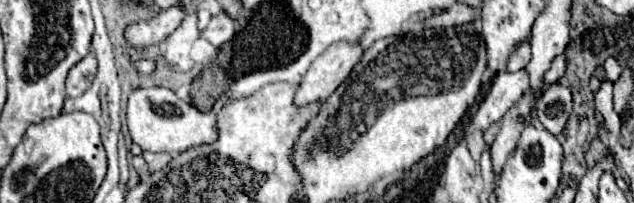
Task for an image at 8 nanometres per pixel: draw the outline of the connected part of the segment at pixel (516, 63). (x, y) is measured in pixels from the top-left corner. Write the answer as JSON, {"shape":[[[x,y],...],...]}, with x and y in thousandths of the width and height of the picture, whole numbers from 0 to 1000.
{"shape":[[[826,207],[826,217],[820,217],[820,236],[814,236],[811,276],[804,286],[801,345],[804,345],[804,355],[817,355],[817,345],[830,335],[833,305],[836,305],[836,286],[839,286],[839,266],[836,266],[836,217]]]}

